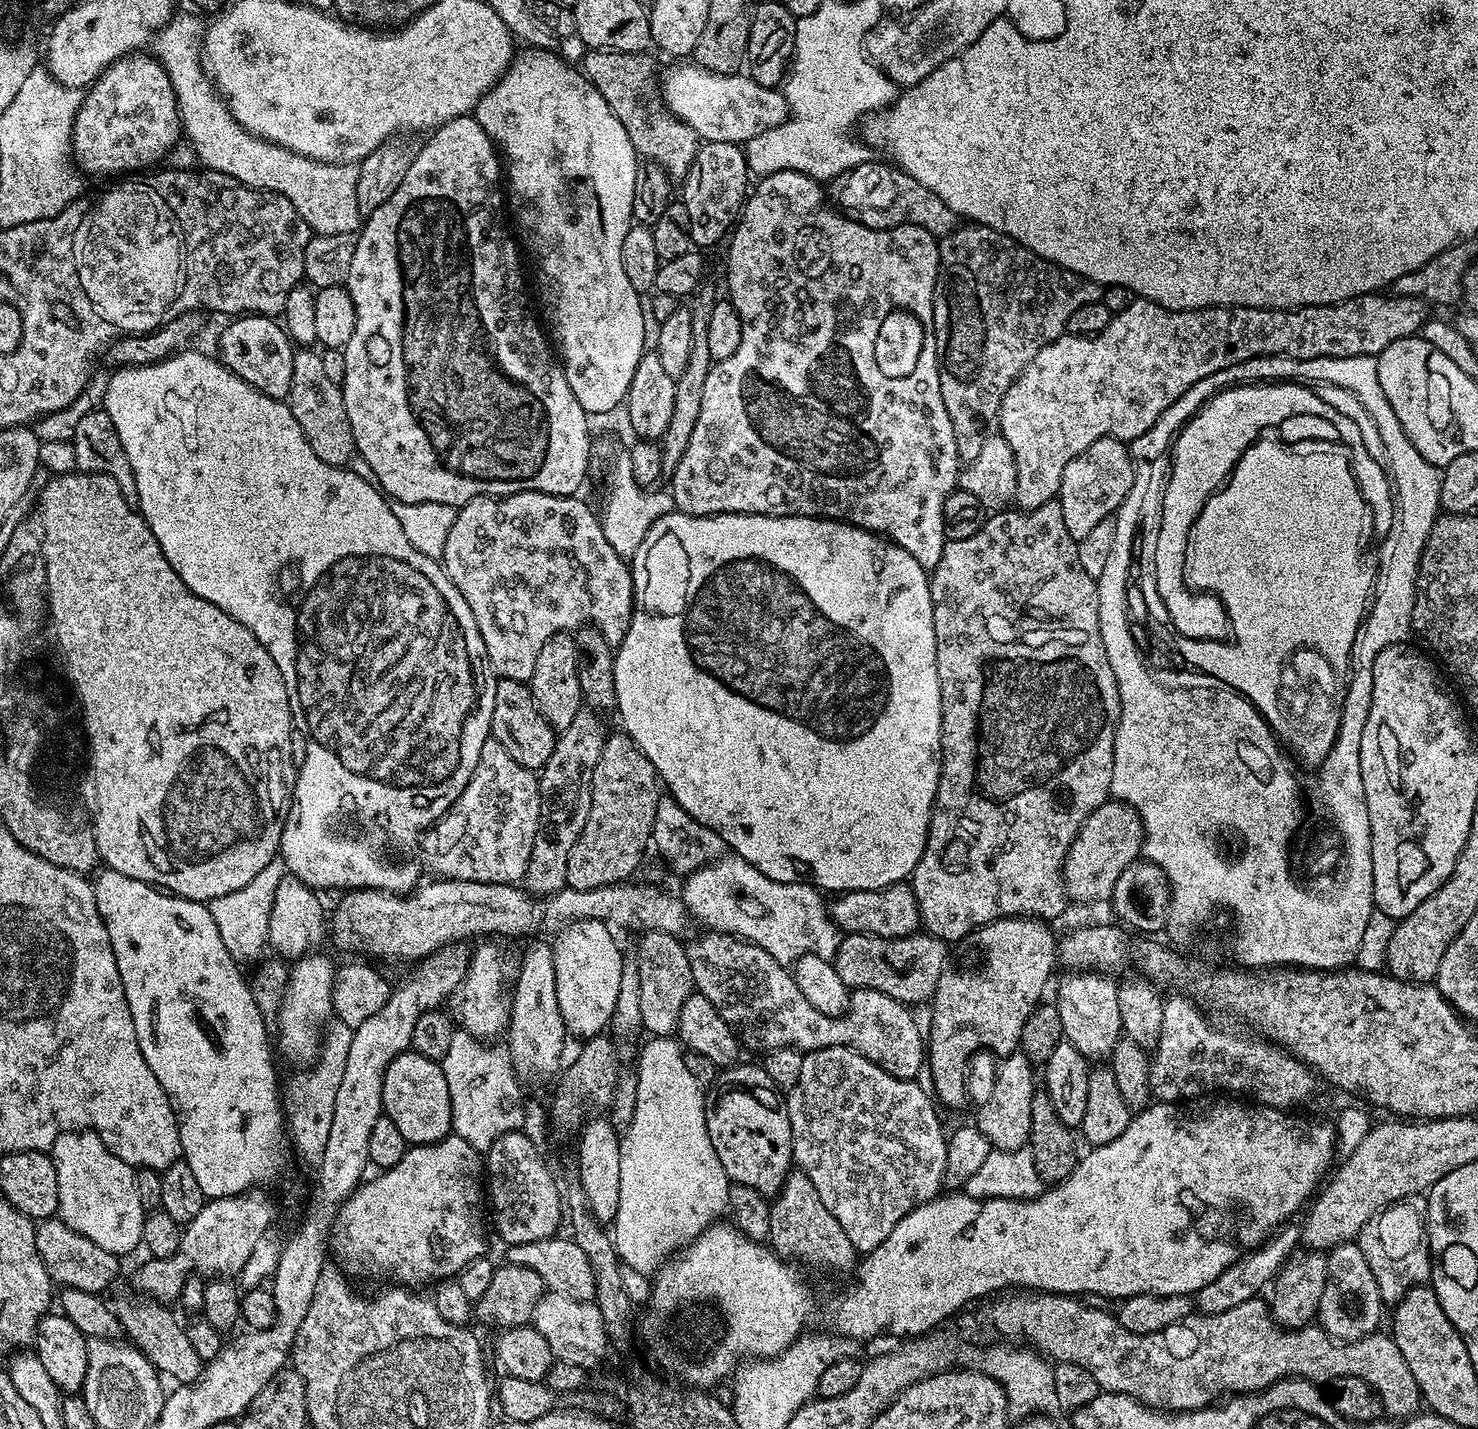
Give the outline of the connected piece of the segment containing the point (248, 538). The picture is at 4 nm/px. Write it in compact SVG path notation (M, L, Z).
M181 350L181 351L179 351L179 352L177 352L177 353L175 353L175 354L173 354L173 355L171 355L171 356L169 356L169 357L168 357L168 359L166 359L166 360L160 360L160 361L159 361L159 362L158 362L158 363L156 363L156 364L141 364L141 365L139 365L139 366L129 366L129 367L126 367L126 368L118 368L118 369L115 369L115 371L113 371L113 372L112 372L112 373L111 373L111 374L112 374L112 375L113 375L113 376L112 376L112 377L110 377L110 378L109 378L109 380L108 380L108 389L106 389L106 390L105 390L105 392L104 392L104 404L102 404L102 408L103 408L103 411L105 411L105 412L107 412L107 413L108 413L108 417L109 417L109 418L110 418L110 422L114 422L114 430L118 430L118 438L119 438L119 439L120 439L120 441L121 441L121 442L122 442L122 450L126 450L126 458L127 458L127 459L128 459L128 461L129 461L129 462L130 462L130 466L131 466L131 467L132 467L132 469L133 469L133 470L134 470L134 478L135 478L135 479L136 479L136 485L137 485L137 486L138 486L138 511L139 511L139 513L140 513L140 515L141 515L141 516L143 516L143 517L144 517L144 521L145 521L145 522L147 522L147 524L148 524L148 525L149 525L149 526L150 526L150 530L151 530L151 531L152 531L152 533L153 533L153 534L154 534L154 538L158 538L158 546L162 546L162 554L166 554L166 562L170 562L170 566L174 566L174 570L175 570L175 571L176 571L176 573L177 573L177 574L178 574L178 578L182 578L182 582L186 582L186 586L187 586L187 587L188 587L188 588L189 588L189 589L190 589L190 591L191 591L191 592L193 592L193 593L194 593L194 594L198 594L198 598L206 598L206 602L214 602L214 606L218 606L218 607L219 607L219 608L221 608L221 609L222 609L222 611L224 611L224 612L225 612L225 613L226 613L226 614L230 614L230 618L234 618L234 619L235 619L235 620L237 620L237 621L238 621L238 622L242 622L242 626L246 626L246 630L250 630L250 631L251 631L251 632L252 632L252 633L253 633L253 634L254 634L254 638L258 638L258 642L262 642L262 646L266 646L266 650L267 650L267 651L268 651L268 653L269 653L269 654L270 654L270 658L274 658L274 662L275 662L275 663L276 663L276 665L277 665L277 666L278 666L278 670L279 670L279 671L280 671L280 673L281 673L281 674L282 674L282 682L286 682L286 698L290 698L290 710L291 710L291 711L292 711L292 722L293 722L293 725L294 725L294 728L295 728L295 731L296 731L296 732L297 732L297 733L299 733L299 735L300 735L300 732L301 732L301 734L302 734L302 735L304 735L304 761L302 761L302 762L301 762L301 761L299 761L299 764L298 764L298 771L297 771L297 774L296 774L296 784L295 784L295 785L294 785L294 786L293 786L293 787L292 787L292 799L291 799L291 801L290 801L290 803L289 803L289 805L288 805L288 813L287 813L287 814L286 814L286 818L285 818L285 819L284 819L284 825L283 825L283 826L282 826L282 832L281 832L281 838L280 838L280 851L279 851L279 853L278 853L278 856L279 856L279 857L280 857L280 858L281 858L281 859L283 859L283 860L284 860L284 864L285 864L285 866L286 866L286 868L287 868L287 875L289 875L289 876L296 876L296 877L298 877L298 879L300 879L300 880L301 880L301 882L302 882L302 883L304 883L304 884L305 884L305 886L307 886L307 887L308 887L308 888L310 888L310 889L313 889L313 890L321 890L321 889L320 889L320 888L340 888L340 889L339 889L339 890L359 890L359 889L361 889L361 888L378 888L378 889L381 889L381 890L383 890L383 891L386 891L386 892L391 892L391 893L393 893L393 894L407 894L407 893L409 893L409 892L411 892L411 891L413 891L413 889L415 889L415 888L416 888L416 887L417 887L417 885L419 885L419 884L420 884L420 883L421 883L421 880L422 880L422 877L420 877L420 864L419 864L419 862L418 862L418 861L416 861L416 839L418 839L418 838L419 838L419 836L420 836L420 831L422 831L422 830L423 830L423 828L428 828L428 827L430 827L430 826L431 826L431 824L432 824L432 823L434 823L434 822L435 822L435 820L440 820L440 819L442 819L442 818L443 818L443 816L444 816L444 815L445 815L445 816L446 816L446 817L447 817L447 816L448 816L448 815L449 815L449 812L450 812L450 809L451 809L451 807L452 807L452 805L453 805L453 804L455 804L455 803L456 803L456 799L457 799L457 798L459 798L459 797L460 797L460 795L461 795L461 794L462 794L462 790L466 790L466 786L467 786L467 785L468 785L468 783L469 783L469 782L470 782L470 778L471 778L471 777L472 777L472 775L473 775L473 774L474 774L474 766L478 766L478 754L482 754L482 742L486 742L486 741L487 741L487 740L488 740L488 739L489 739L489 738L490 738L490 733L491 733L491 731L492 731L492 715L493 715L493 714L494 714L494 694L495 694L495 693L496 693L496 682L497 682L497 679L498 679L498 677L497 677L497 675L496 675L496 673L495 673L495 672L493 672L493 670L492 670L492 664L491 664L491 662L490 662L490 661L488 661L488 655L487 655L487 654L486 654L486 642L482 642L482 634L481 634L481 633L480 633L480 631L479 631L479 630L478 630L478 622L474 622L474 614L470 614L470 606L466 606L466 598L462 598L462 594L458 594L458 586L454 586L454 582L450 582L450 578L449 578L449 577L448 577L448 575L447 575L447 574L445 574L445 573L444 573L444 565L443 565L443 563L441 563L441 561L440 561L440 560L435 560L435 559L434 559L434 558L430 558L430 557L429 557L429 556L427 556L427 555L426 555L426 554L422 554L422 550L418 550L418 549L417 549L417 548L416 548L416 547L415 547L415 546L414 546L414 542L410 542L410 538L406 538L406 533L405 533L405 532L403 532L403 531L402 531L402 525L401 525L401 524L399 524L399 523L398 523L398 518L394 518L394 510L393 510L393 509L392 509L392 505L391 505L391 503L389 503L389 501L388 501L388 500L387 500L387 499L386 499L386 497L385 497L385 495L384 495L384 493L383 493L383 492L381 492L381 491L380 491L380 489L379 489L379 487L377 487L377 485L376 485L376 484L375 484L375 483L373 483L373 481L372 481L372 480L371 480L371 479L368 479L368 478L365 478L365 477L363 477L363 476L359 476L359 475L358 475L358 474L354 474L354 473L353 473L353 472L352 472L352 469L351 469L351 467L348 467L348 466L345 466L345 467L343 467L343 468L335 468L335 467L334 467L334 466L330 466L330 465L329 465L329 464L327 464L327 463L326 463L326 462L322 462L322 458L318 458L318 454L314 454L314 450L310 450L310 442L306 442L306 438L305 438L305 437L304 437L304 435L303 435L303 434L302 434L302 426L298 426L298 422L297 422L297 421L296 421L296 419L295 419L295 418L294 418L294 414L293 414L293 413L292 413L292 412L291 412L291 411L290 411L290 409L289 409L289 408L288 408L288 405L287 405L287 403L285 403L285 401L284 401L284 400L275 400L275 399L274 399L274 398L270 398L270 397L269 397L269 396L264 396L264 395L263 395L263 394L262 394L262 393L261 393L261 392L260 392L260 391L258 391L258 390L257 390L257 388L255 388L255 387L254 387L254 386L250 386L250 385L249 385L249 384L248 384L248 383L246 383L246 381L245 381L245 380L243 380L243 379L242 379L242 378L238 378L238 377L237 377L237 376L235 376L235 374L233 374L233 373L232 373L232 371L231 371L231 370L230 370L230 369L228 369L228 367L227 367L227 366L226 366L226 365L225 365L225 364L221 364L221 363L220 363L220 361L219 361L219 359L216 359L216 358L213 358L213 357L212 357L212 360L211 360L211 358L210 358L210 357L208 357L208 356L207 356L207 354L206 354L206 353L204 353L204 352L188 352L188 351L192 351L192 350Z

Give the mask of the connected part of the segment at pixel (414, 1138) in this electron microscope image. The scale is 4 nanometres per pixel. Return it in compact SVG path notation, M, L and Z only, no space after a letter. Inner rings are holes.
M411 1050L398 1054L388 1066L382 1078L383 1115L398 1126L402 1138L409 1145L438 1144L452 1132L452 1107L450 1086L446 1086L446 1074L437 1061L422 1058Z

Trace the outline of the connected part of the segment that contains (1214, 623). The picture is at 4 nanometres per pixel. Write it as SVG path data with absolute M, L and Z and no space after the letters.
M1253 382L1216 393L1176 435L1170 449L1172 469L1167 469L1160 497L1158 546L1154 546L1154 596L1159 604L1166 606L1171 624L1183 636L1214 640L1224 635L1224 603L1211 594L1194 594L1184 579L1184 559L1190 526L1194 526L1202 506L1206 506L1209 498L1227 480L1233 466L1240 461L1240 455L1256 443L1261 433L1268 430L1271 421L1280 420L1293 412L1315 412L1337 422L1337 428L1343 429L1346 437L1352 472L1356 476L1360 493L1366 498L1372 511L1373 533L1383 538L1394 522L1396 501L1385 465L1374 461L1369 455L1358 424L1346 414L1339 413L1322 402L1311 387L1300 382Z

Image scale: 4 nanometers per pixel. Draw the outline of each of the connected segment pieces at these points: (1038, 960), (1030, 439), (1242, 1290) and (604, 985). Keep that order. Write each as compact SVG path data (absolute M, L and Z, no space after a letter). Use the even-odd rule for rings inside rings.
M1007 916L1001 920L996 920L993 924L985 924L983 928L976 929L970 937L970 943L984 955L984 961L977 968L968 968L965 972L952 972L945 970L938 978L938 986L934 990L930 1001L932 1009L932 1021L930 1022L930 1034L926 1037L926 1072L932 1075L932 1084L936 1087L934 1096L941 1105L945 1104L948 1108L960 1108L968 1100L968 1092L964 1089L964 1071L968 1068L968 1059L975 1054L979 1048L989 1048L996 1055L996 1058L1008 1056L1020 1047L1020 1039L1022 1038L1022 1026L1026 1026L1026 1018L1030 1018L1030 1014L1041 1003L1040 995L1044 992L1044 987L1048 984L1048 979L1052 976L1052 967L1058 964L1058 936L1051 932L1049 925L1039 918L1031 916Z
M1369 294L1356 296L1352 300L1343 300L1340 304L1310 304L1307 308L1289 308L1287 310L1282 308L1229 308L1225 306L1222 308L1197 308L1190 312L1172 312L1168 308L1158 306L1153 300L1133 299L1132 304L1126 306L1126 310L1113 315L1106 330L1102 330L1097 336L1065 334L1059 336L1054 342L1042 346L1042 350L1038 350L1038 354L1034 354L1034 358L1024 367L1022 374L1010 386L1010 390L1006 390L1000 407L998 432L999 435L1006 438L1006 442L1010 442L1010 450L1014 450L1014 462L1016 463L1015 503L1021 509L1027 510L1042 506L1042 502L1047 500L1057 499L1062 470L1066 470L1069 462L1078 458L1078 454L1082 454L1082 450L1086 450L1086 446L1094 446L1094 442L1098 442L1098 438L1103 436L1113 436L1114 439L1125 442L1137 440L1139 436L1146 434L1146 430L1150 430L1160 421L1166 406L1170 406L1170 402L1174 402L1174 398L1182 398L1182 394L1186 394L1186 390L1190 390L1190 386L1194 386L1194 382L1198 382L1218 370L1226 370L1238 362L1246 362L1250 358L1258 358L1259 356L1289 356L1299 360L1326 358L1327 356L1377 357L1382 350L1386 350L1386 346L1390 346L1390 342L1403 336L1417 335L1430 319L1428 311L1430 311L1430 305L1427 300L1395 294Z
M1288 1222L1279 1230L1272 1233L1259 1248L1245 1252L1233 1262L1230 1267L1222 1270L1214 1282L1202 1286L1202 1290L1194 1293L1194 1304L1201 1313L1222 1314L1222 1310L1231 1310L1234 1306L1242 1306L1242 1302L1257 1299L1260 1291L1271 1285L1275 1275L1280 1271L1284 1261L1297 1249L1296 1244L1301 1241L1302 1228L1299 1223Z
M575 920L555 933L551 941L554 978L558 982L558 1010L562 1010L565 1029L579 1038L601 1035L612 1023L625 953L620 952L611 931L613 929L602 920Z

